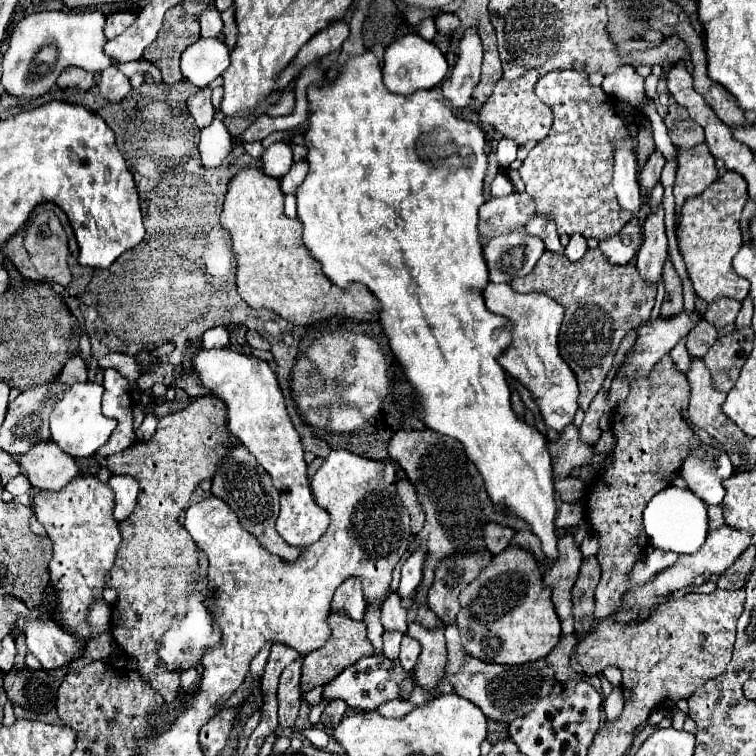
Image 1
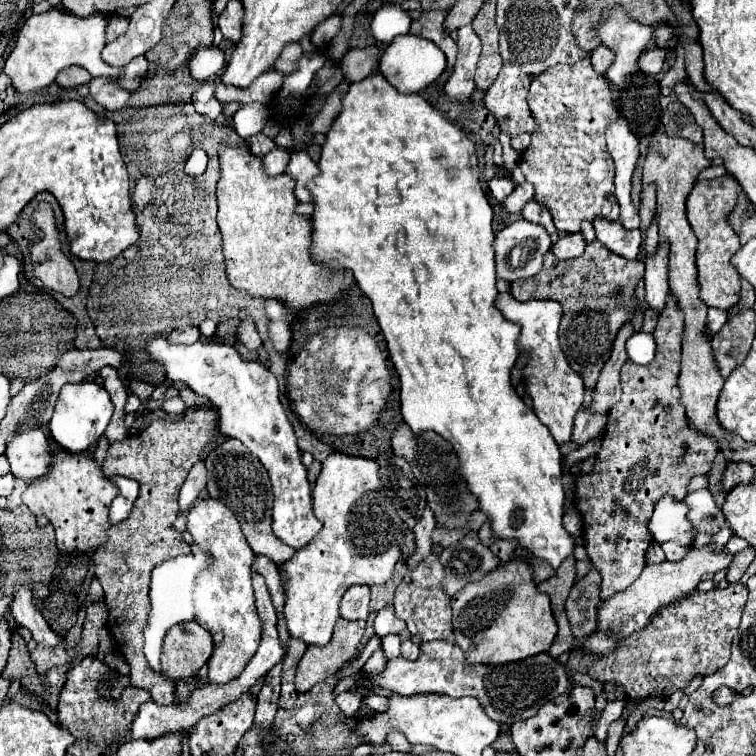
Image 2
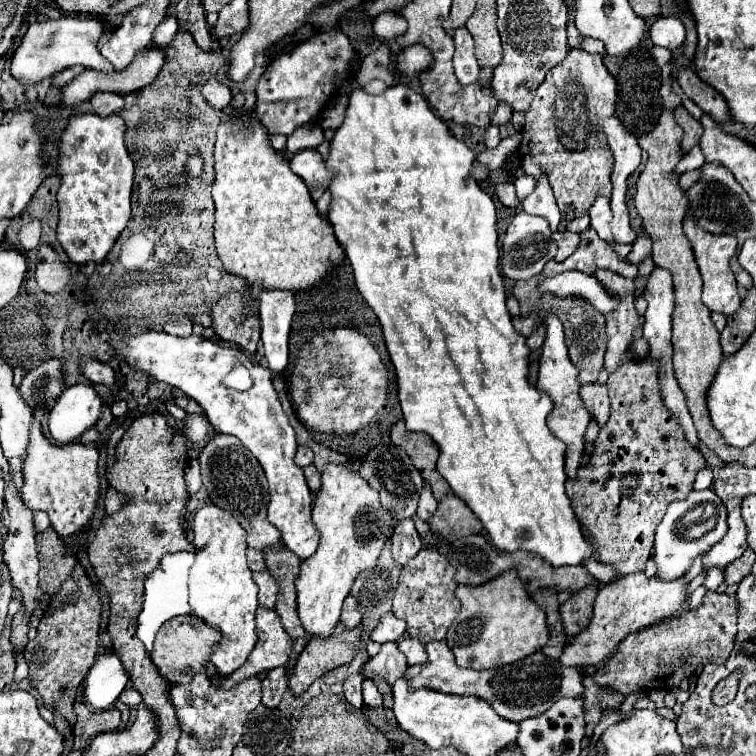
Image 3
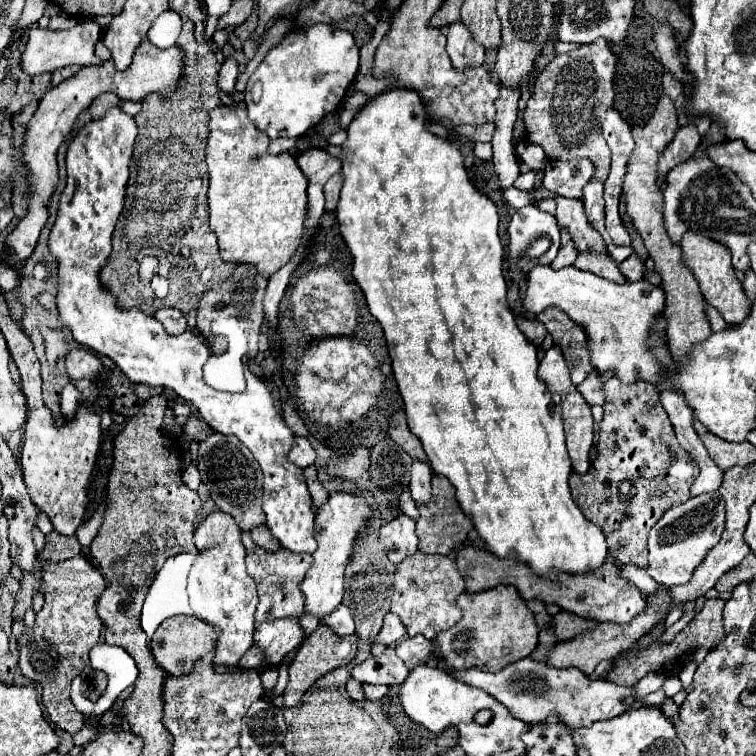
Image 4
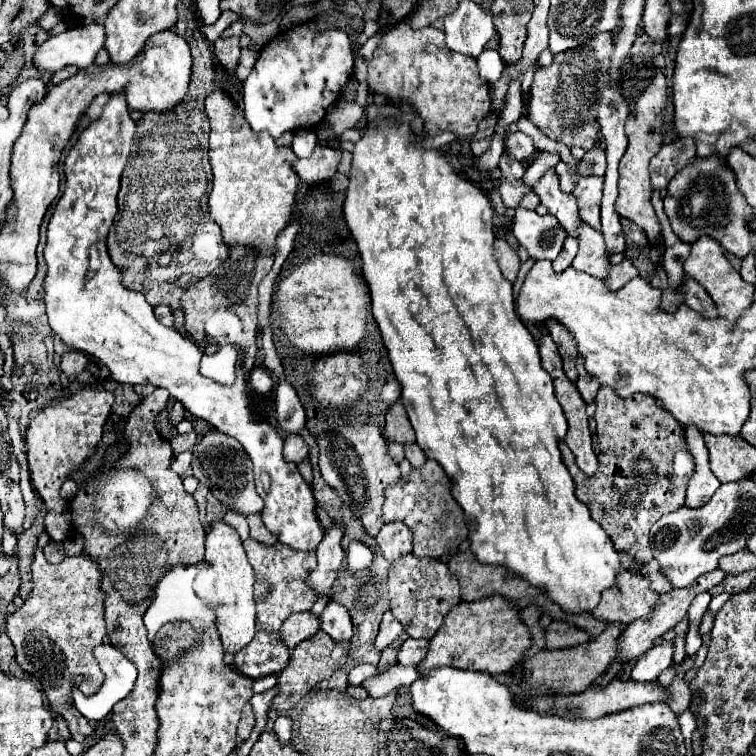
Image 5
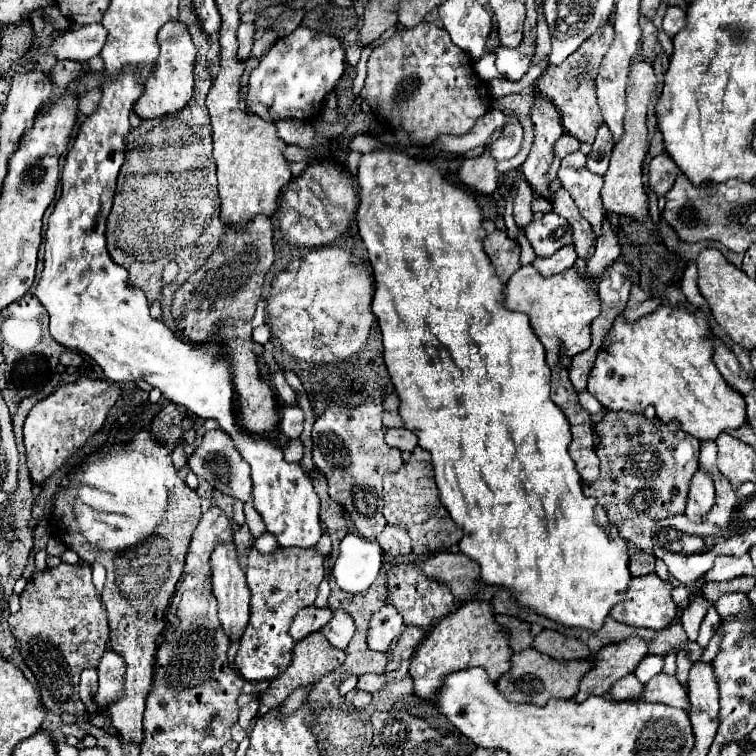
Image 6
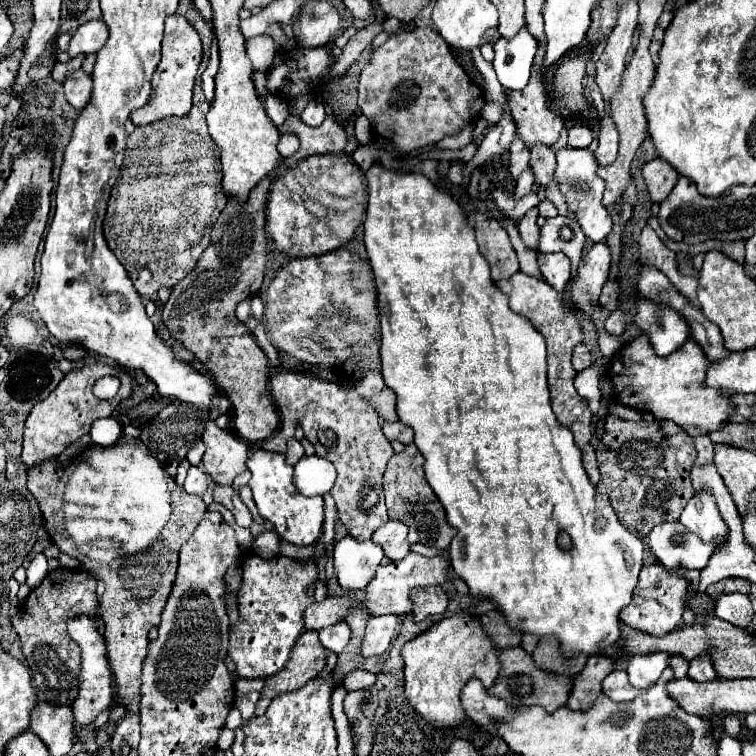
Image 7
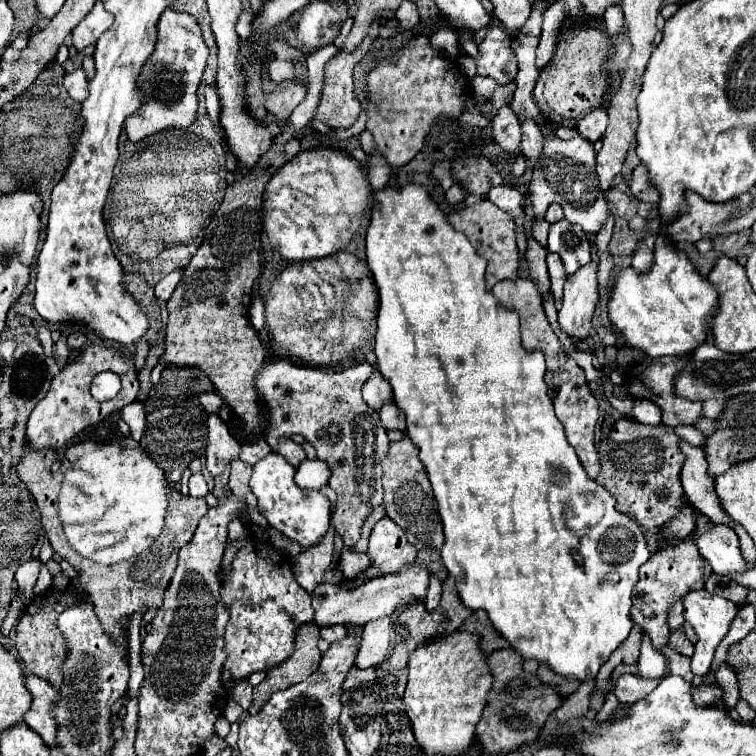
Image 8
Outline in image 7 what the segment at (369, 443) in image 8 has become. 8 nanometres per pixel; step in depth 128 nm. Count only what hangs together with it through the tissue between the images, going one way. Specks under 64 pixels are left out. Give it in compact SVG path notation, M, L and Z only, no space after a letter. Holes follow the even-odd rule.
M376 370L368 372L354 386L338 386L292 372L278 372L270 378L270 394L280 412L280 428L262 442L262 448L282 452L290 440L290 434L296 430L296 422L300 422L304 436L316 448L316 456L326 458L336 466L338 478L330 490L330 496L336 502L342 524L356 540L370 540L372 534L388 522L382 494L382 474L388 460L394 456L394 450L382 434L380 416L368 402L384 386L382 374Z

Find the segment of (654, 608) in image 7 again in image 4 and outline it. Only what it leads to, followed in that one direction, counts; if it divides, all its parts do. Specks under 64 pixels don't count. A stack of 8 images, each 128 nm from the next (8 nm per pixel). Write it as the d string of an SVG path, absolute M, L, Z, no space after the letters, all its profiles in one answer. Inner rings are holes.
M474 546L460 548L456 554L456 564L460 574L466 580L466 592L484 592L498 584L510 584L516 586L520 596L524 600L538 598L544 600L544 604L558 604L568 612L576 612L584 618L594 618L596 622L630 622L636 614L640 614L646 608L646 596L628 580L620 578L620 570L612 562L604 562L596 572L586 574L568 574L560 572L554 580L546 576L538 576L528 564L516 560L516 558L496 558L492 552L488 552L482 546L482 552Z

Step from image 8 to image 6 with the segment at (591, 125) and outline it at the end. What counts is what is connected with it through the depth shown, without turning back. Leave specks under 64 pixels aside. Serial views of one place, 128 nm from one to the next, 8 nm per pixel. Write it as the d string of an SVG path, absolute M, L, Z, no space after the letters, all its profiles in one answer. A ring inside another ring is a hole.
M562 134L560 140L556 140L556 144L554 144L554 156L562 160L566 154L576 152L578 148L580 148L580 140L576 140L576 138L570 136L570 134Z

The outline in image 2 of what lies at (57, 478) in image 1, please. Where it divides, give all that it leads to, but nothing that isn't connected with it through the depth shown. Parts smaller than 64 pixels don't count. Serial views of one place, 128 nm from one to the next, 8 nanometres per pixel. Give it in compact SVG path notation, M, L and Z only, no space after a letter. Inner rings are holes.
M32 428L28 432L18 432L8 440L6 456L16 478L36 480L48 474L54 454L42 428Z

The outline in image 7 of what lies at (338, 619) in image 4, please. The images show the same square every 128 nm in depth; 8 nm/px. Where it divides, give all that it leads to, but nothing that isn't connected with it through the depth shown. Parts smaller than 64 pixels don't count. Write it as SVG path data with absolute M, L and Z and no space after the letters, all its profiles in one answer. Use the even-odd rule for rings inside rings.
M344 620L334 624L334 626L328 626L328 628L320 630L318 634L320 634L322 646L336 652L336 654L340 654L344 650L344 646L348 644L348 640L350 640L350 628Z

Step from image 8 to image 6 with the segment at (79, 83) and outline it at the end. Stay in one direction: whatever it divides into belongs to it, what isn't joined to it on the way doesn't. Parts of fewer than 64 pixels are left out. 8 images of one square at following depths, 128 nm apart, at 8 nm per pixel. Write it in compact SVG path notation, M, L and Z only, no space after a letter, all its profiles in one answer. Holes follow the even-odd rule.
M94 88L94 90L86 92L86 94L80 94L78 96L78 102L80 102L78 108L80 108L80 112L86 114L86 116L90 116L98 108L100 98L102 98L102 90L100 88Z

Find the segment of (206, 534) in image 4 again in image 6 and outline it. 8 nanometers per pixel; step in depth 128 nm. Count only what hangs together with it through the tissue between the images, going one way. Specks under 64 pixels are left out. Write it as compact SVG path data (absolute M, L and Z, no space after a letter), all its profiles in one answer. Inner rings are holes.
M220 542L218 546L214 546L210 554L210 568L212 568L212 592L218 600L218 618L222 630L226 632L226 636L230 636L230 640L240 640L250 618L250 588L246 584L246 574L236 558L236 544Z

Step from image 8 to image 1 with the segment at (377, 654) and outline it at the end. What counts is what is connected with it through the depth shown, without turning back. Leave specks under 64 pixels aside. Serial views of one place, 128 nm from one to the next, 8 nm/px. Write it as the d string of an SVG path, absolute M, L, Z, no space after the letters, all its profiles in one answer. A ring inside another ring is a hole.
M388 594L388 598L382 604L382 624L384 630L398 630L398 632L406 632L406 608L400 604L400 596Z

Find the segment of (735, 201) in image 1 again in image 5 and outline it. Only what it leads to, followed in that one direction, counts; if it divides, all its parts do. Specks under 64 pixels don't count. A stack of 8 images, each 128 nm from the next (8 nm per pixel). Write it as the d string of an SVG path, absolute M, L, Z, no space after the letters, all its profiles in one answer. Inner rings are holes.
M700 236L700 240L692 244L690 256L684 260L684 274L688 278L694 278L710 294L710 298L716 302L718 316L730 322L737 321L754 300L754 286L742 280L742 276L730 266L724 248L710 236Z

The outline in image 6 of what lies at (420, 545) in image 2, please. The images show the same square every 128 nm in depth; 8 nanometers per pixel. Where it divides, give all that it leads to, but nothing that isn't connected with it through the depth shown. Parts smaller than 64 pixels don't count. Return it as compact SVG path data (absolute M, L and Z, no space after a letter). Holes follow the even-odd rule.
M392 428L386 430L386 444L404 452L412 452L418 446L418 438L406 428Z

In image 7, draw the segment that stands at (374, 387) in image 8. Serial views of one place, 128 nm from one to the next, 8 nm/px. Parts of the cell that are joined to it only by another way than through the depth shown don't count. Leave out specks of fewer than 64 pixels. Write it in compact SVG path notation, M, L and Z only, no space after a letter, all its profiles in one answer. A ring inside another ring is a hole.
M384 388L380 394L376 394L372 398L372 406L380 414L380 418L384 418L386 422L396 422L398 420L398 414L396 414L396 394L390 388Z

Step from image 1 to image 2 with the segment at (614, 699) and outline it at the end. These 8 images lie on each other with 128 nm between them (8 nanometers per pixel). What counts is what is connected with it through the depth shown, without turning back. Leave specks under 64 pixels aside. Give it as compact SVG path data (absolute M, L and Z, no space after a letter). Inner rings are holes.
M614 700L614 702L608 702L608 704L606 704L606 708L602 710L600 718L596 720L594 736L596 736L598 740L606 740L606 736L608 736L608 726L622 716L622 710L624 710L624 702L620 702L620 700Z

